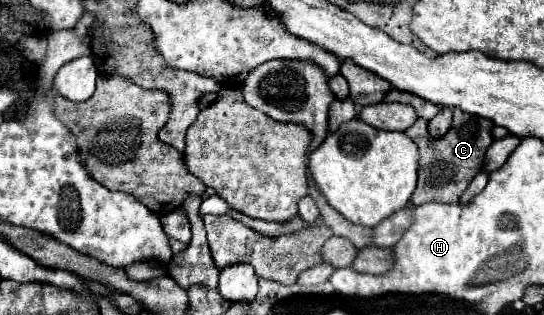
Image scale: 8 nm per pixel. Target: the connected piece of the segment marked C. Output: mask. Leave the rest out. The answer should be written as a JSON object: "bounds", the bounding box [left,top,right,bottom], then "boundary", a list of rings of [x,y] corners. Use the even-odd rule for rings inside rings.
{"bounds":[406,110,494,206],"boundary":[[[454,110],[454,124],[442,138],[430,138],[428,134],[428,122],[418,118],[406,134],[418,144],[420,160],[418,160],[418,186],[412,194],[412,204],[420,206],[424,202],[444,202],[444,204],[456,204],[472,178],[482,172],[484,158],[488,146],[494,142],[492,136],[494,122],[488,122],[486,118],[464,114],[462,110]]]}

